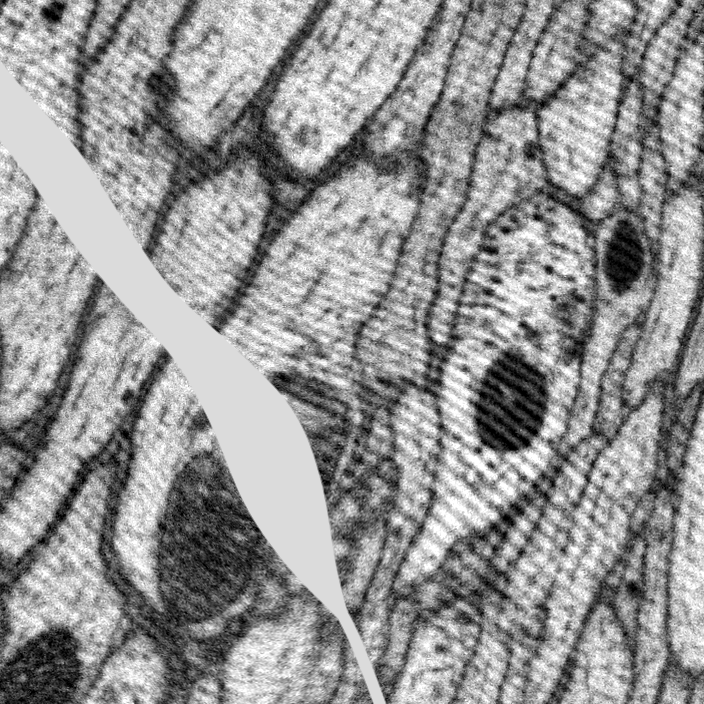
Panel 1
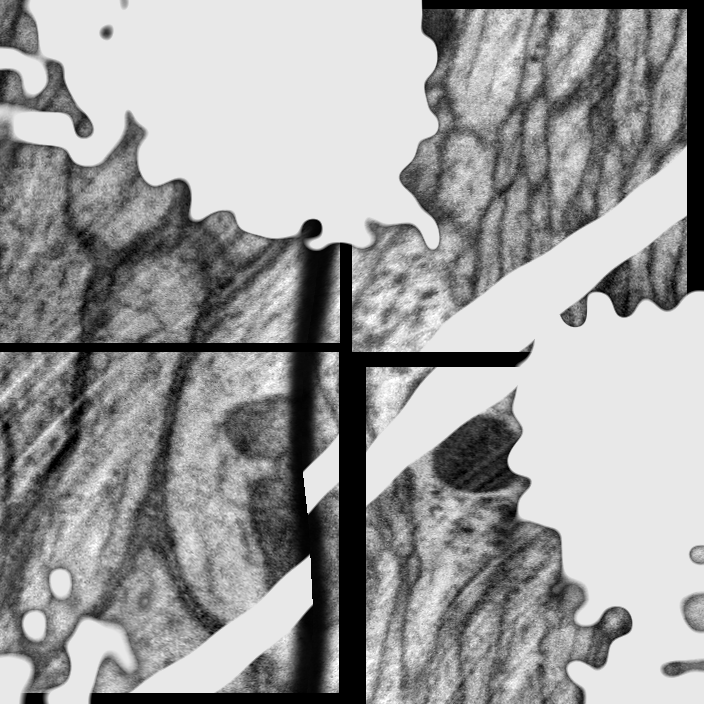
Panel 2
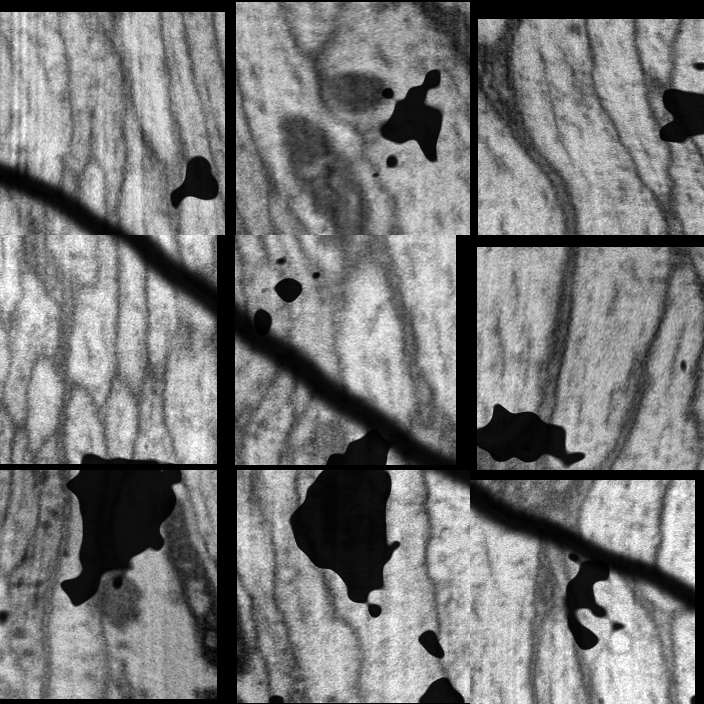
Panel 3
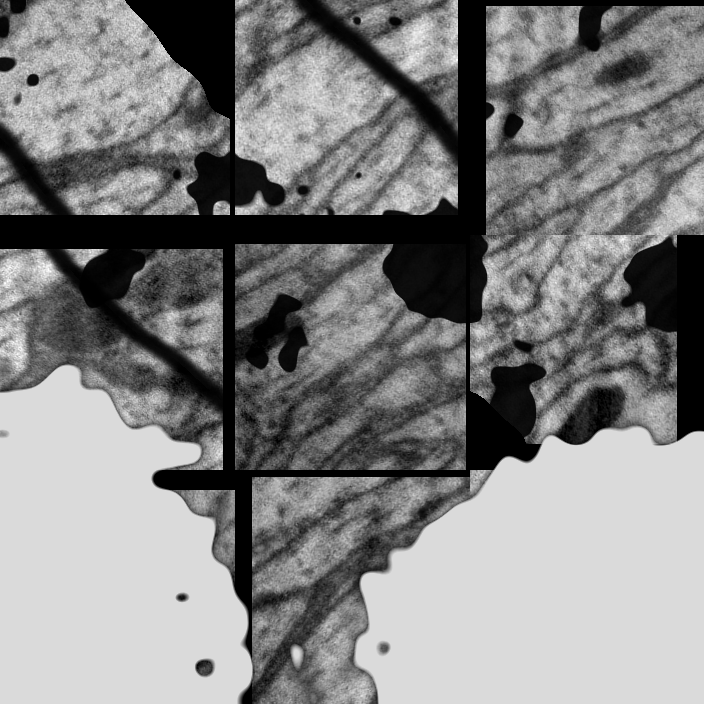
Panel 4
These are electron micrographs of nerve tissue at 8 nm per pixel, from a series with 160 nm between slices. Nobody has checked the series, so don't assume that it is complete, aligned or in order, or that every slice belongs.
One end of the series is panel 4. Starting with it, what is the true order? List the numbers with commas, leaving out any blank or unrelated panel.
4, 3, 2, 1

